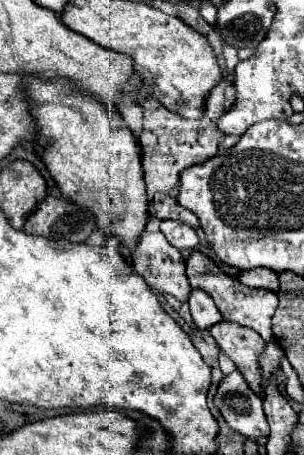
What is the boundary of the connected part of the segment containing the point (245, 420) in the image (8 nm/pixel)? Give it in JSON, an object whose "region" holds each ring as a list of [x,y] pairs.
{"region":[[[240,371],[224,377],[218,385],[214,405],[220,409],[226,423],[244,437],[268,437],[270,425],[262,411],[260,397],[248,387]]]}

